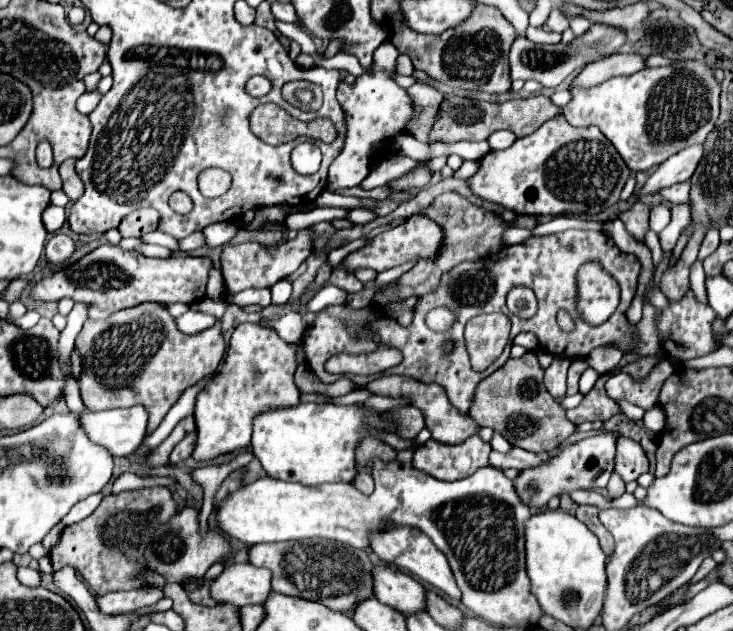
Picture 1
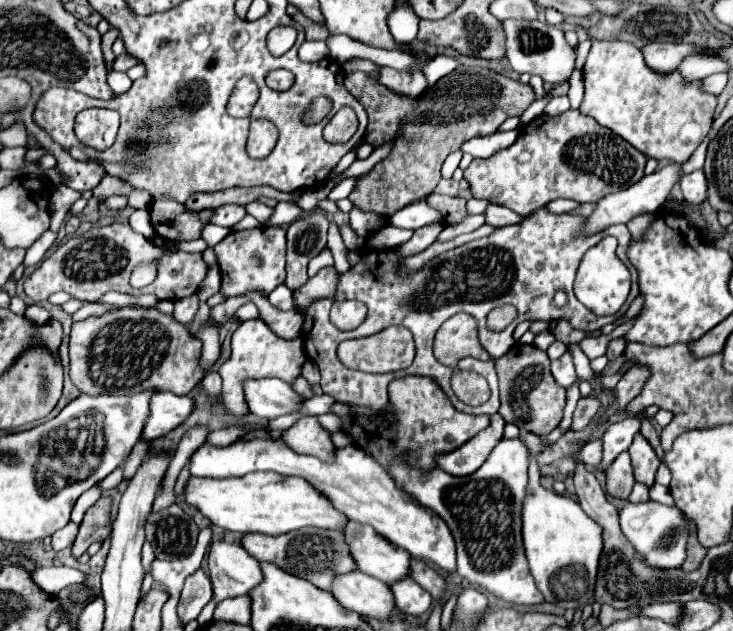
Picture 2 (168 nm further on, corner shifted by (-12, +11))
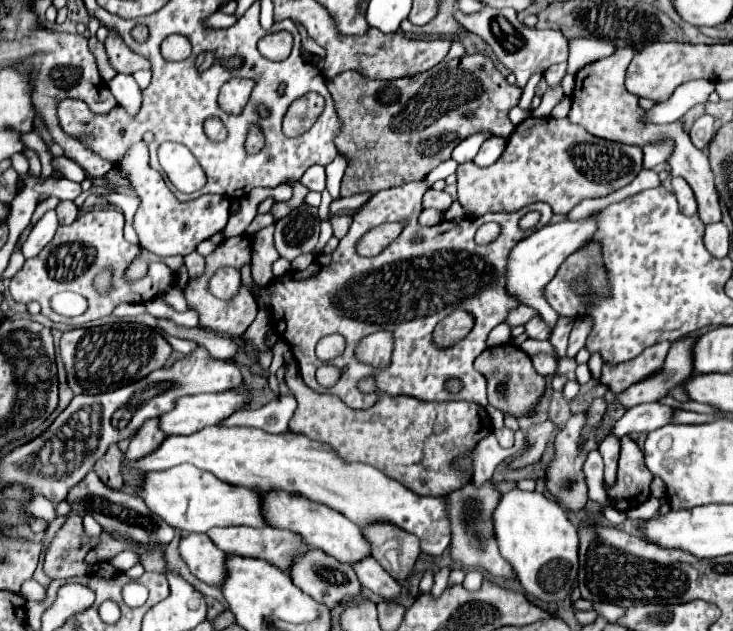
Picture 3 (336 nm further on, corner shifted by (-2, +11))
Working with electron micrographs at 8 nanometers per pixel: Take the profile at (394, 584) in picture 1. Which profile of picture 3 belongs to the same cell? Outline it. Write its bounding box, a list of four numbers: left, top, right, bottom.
[260,491,372,565]

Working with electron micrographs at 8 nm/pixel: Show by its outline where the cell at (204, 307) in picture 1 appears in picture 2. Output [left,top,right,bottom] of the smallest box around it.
[268,285,294,311]

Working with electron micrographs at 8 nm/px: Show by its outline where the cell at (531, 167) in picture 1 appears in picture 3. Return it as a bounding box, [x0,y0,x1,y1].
[458,117,642,217]

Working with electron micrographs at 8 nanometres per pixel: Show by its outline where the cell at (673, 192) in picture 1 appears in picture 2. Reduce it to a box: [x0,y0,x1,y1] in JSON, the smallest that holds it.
[680,171,708,205]

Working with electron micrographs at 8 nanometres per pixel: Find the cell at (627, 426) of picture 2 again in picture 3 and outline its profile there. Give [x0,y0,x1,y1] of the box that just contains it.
[612,403,672,439]

